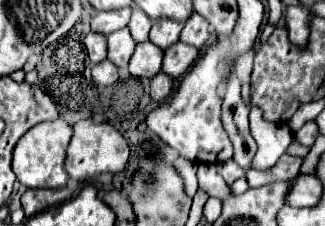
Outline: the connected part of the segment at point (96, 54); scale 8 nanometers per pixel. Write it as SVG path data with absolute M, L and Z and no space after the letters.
M89 33L85 37L85 49L87 49L87 55L89 55L91 63L99 63L101 59L107 59L107 41L105 41L105 35Z

